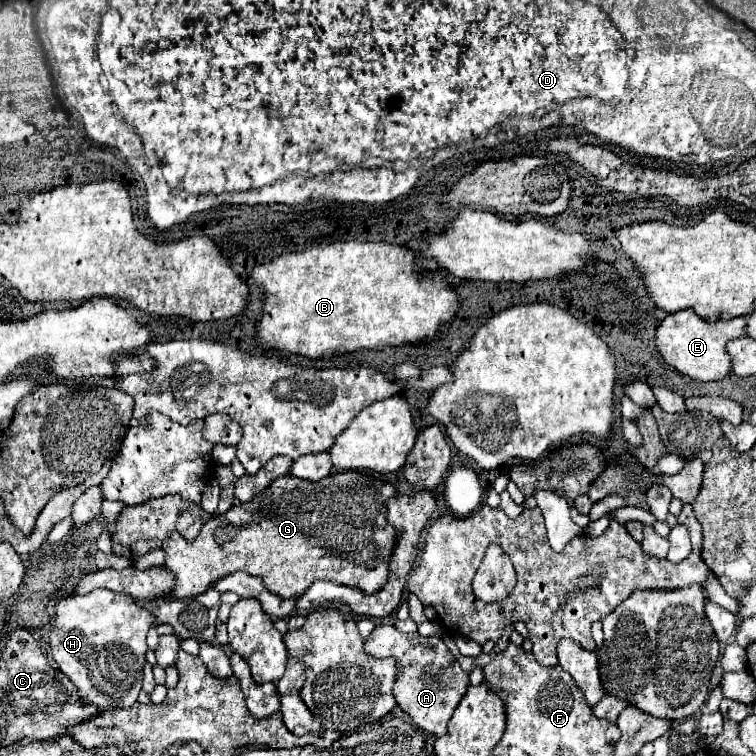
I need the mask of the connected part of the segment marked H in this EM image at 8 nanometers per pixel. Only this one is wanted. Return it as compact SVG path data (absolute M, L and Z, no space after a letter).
M106 589L92 591L88 595L64 595L56 603L46 623L38 629L28 629L34 637L46 637L46 645L56 661L58 669L76 685L80 699L86 705L94 705L100 711L124 709L136 703L142 689L142 667L146 663L146 635L156 625L156 617L144 607L136 605L132 597L122 593L112 593Z

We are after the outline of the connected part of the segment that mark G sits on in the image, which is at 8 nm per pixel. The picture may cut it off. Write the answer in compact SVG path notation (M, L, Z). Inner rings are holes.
M358 471L328 475L324 481L318 483L308 483L294 475L280 477L274 481L274 485L258 493L252 501L248 503L234 501L228 513L210 517L202 525L200 535L194 541L180 537L180 533L172 533L168 537L168 541L164 543L166 551L164 565L172 573L176 573L176 585L172 589L172 597L182 599L192 597L194 593L202 593L220 577L226 577L240 569L250 575L260 575L264 579L266 589L284 599L298 597L304 589L308 589L314 581L320 579L348 585L364 591L366 595L372 595L380 591L388 581L388 565L392 549L396 547L398 533L394 525L390 525L386 519L386 503L390 501L390 497L398 495L400 493L394 485Z

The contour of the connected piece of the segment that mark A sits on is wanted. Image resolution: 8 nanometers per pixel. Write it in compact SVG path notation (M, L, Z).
M378 625L364 643L372 657L396 659L396 701L412 717L412 721L432 737L446 735L446 725L468 689L468 673L462 671L456 657L440 637L422 637L418 633L402 633L394 625Z

